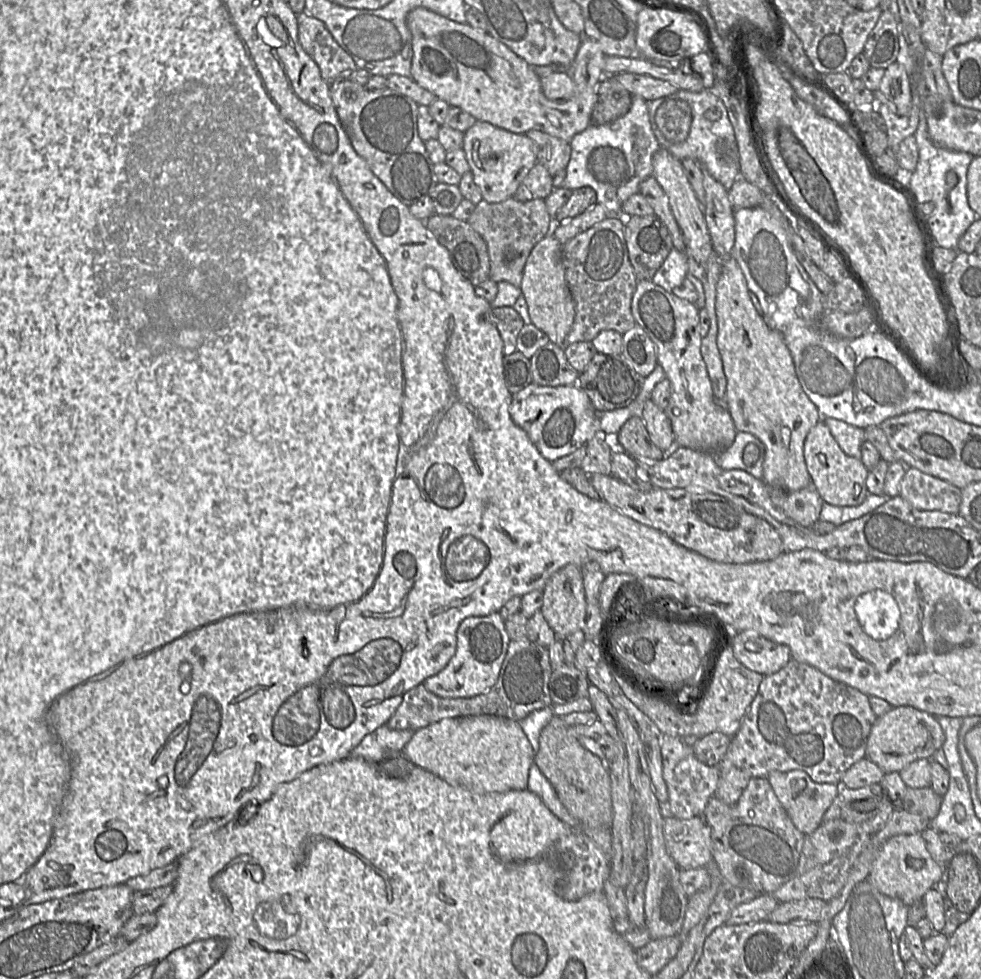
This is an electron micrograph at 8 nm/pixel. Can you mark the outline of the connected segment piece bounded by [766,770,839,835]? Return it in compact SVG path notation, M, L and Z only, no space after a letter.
M774 770L769 772L766 778L793 824L804 835L812 833L819 827L825 812L839 791L839 783L817 783L802 770Z

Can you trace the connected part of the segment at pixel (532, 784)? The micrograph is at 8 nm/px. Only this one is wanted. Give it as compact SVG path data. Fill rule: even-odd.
M534 762L529 770L527 789L538 795L549 810L571 828L578 828L577 820L560 801L553 786Z

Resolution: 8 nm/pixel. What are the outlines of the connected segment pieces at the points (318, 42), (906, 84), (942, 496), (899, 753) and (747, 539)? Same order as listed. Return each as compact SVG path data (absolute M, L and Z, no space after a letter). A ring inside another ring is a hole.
M297 15L298 40L316 62L322 78L329 84L351 80L358 69L355 62L335 41L325 24L309 15Z
M896 61L885 69L879 90L898 115L907 115L912 107L911 77Z
M907 467L900 482L899 495L919 510L938 510L958 514L962 490L947 481Z
M913 706L892 707L873 724L867 739L865 756L885 774L899 772L915 760L931 759L944 741L943 729L933 715Z
M598 473L592 474L590 481L600 499L618 512L664 533L676 543L710 560L746 564L773 560L784 552L781 537L772 525L722 496L686 488L653 487L643 492L613 475Z

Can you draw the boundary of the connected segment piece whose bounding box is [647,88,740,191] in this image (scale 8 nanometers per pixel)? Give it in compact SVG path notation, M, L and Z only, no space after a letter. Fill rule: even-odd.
M709 89L700 92L677 90L676 93L653 101L647 101L650 124L660 147L667 149L678 160L694 159L704 165L709 174L730 191L740 175L739 153L734 129L728 118L723 101ZM717 108L720 117L711 122L708 129L701 126L701 120L707 110Z

